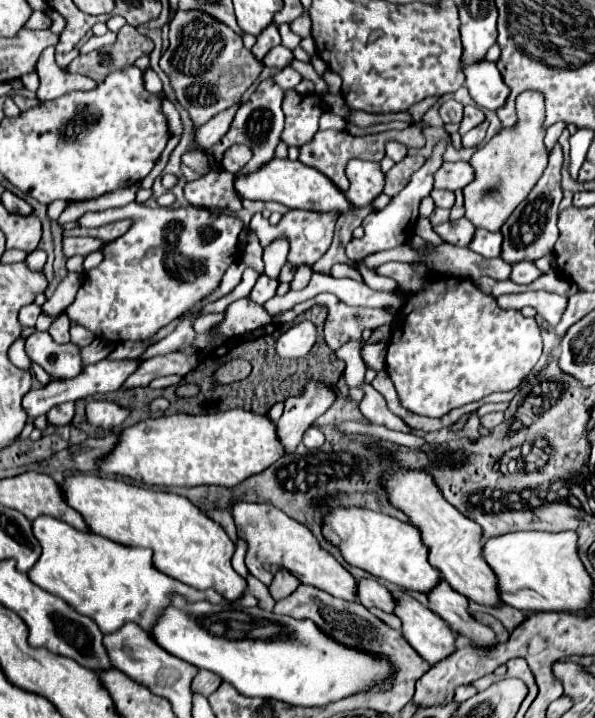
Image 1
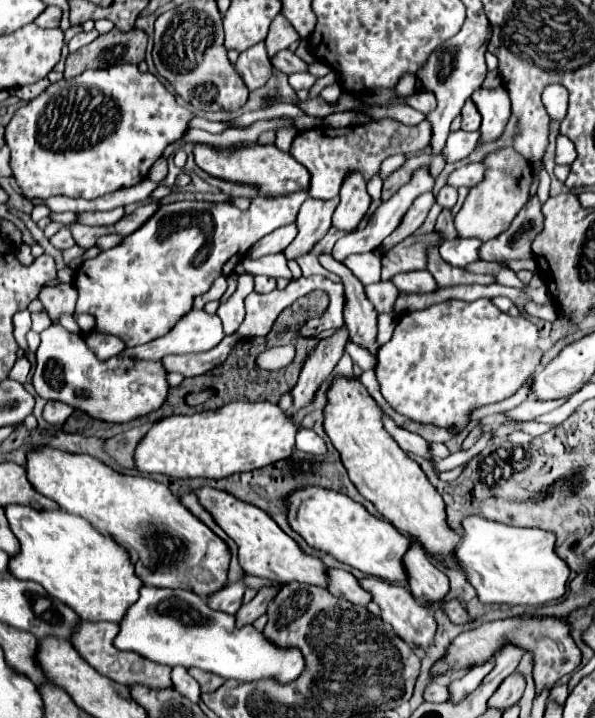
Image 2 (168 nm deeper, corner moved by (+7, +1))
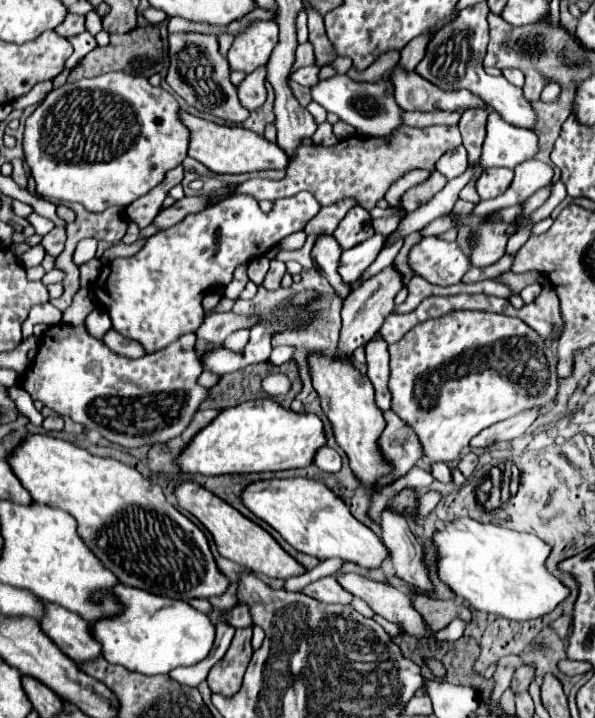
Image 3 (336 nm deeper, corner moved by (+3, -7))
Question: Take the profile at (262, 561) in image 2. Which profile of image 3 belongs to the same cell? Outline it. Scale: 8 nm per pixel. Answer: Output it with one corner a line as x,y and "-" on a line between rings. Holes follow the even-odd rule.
193,481
181,483
175,489
175,497
177,497
177,503
183,509
187,509
191,515
195,515
205,525
205,529
213,535
215,545
223,557
239,563
245,569
251,569
253,573
261,573
273,579
289,579
289,577
305,573
305,567
297,563
285,549
281,549
281,545
263,527
259,527
257,523
241,515
235,507
231,507
229,503
225,503
211,491
203,489
201,485

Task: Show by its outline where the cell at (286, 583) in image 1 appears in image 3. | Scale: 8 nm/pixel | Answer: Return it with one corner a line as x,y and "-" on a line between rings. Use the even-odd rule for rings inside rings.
253,627
237,629
225,657
211,667
211,671
207,675
207,683
209,683
209,689
213,693
231,697
241,689
243,673
245,673
245,669
249,665
249,659
253,655
251,629

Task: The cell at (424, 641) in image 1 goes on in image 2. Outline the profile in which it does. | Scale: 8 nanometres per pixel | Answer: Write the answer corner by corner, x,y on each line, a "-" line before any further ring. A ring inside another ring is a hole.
363,577
363,579
359,579
359,583
365,591
371,593
373,601
381,607
381,619
385,623
389,623
403,641
415,643
421,649
427,649
431,645
435,631
437,631
437,621
435,621
433,613
411,595
411,591
400,585
393,585
389,581
383,581
379,577

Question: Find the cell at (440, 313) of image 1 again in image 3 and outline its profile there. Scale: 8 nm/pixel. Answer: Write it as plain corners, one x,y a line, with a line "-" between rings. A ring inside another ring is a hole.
467,309
451,311
439,319
429,319
421,325
415,325
399,343
389,347
389,355
389,391
393,397
391,409
415,429
425,447
425,457
431,461
451,463
459,459
461,449
467,447
469,441
485,427
513,417
523,409
543,407
557,393
557,363
553,355
543,349
543,339
517,317

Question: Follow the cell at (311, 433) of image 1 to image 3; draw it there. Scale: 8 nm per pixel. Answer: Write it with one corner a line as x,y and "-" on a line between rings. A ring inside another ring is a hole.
321,447
321,449
317,449
313,463
315,463
321,471
327,471
327,473
337,473
337,471
341,469
341,457
339,457
339,453
333,451
331,447

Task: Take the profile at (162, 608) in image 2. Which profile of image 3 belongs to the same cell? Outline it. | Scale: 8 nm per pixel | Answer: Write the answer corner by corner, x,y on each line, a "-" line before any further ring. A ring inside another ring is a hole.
117,585
113,593
125,605
125,611
115,619
93,623
93,635
101,639
103,659
123,665
129,671
143,675
167,675
175,667
195,665
213,649
215,627
207,615
191,607
187,601
177,601
135,587

